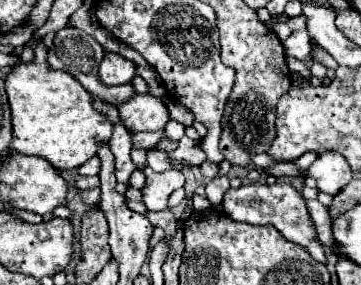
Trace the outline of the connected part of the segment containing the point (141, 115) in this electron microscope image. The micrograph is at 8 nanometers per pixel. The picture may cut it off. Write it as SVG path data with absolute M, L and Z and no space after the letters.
M137 94L135 100L129 100L119 108L123 124L131 132L161 132L171 120L167 106L155 96Z

